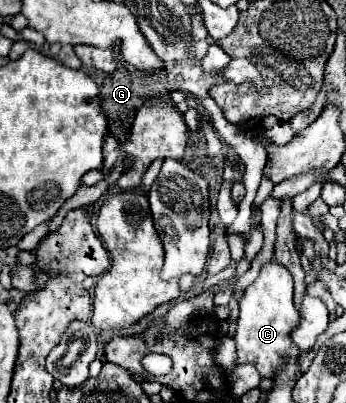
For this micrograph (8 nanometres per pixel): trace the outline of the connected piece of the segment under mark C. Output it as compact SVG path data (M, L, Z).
M276 260L262 266L260 276L246 288L240 300L238 330L234 336L238 364L254 364L262 378L274 378L284 364L284 356L298 356L290 332L298 326L300 314L292 302L292 276Z

